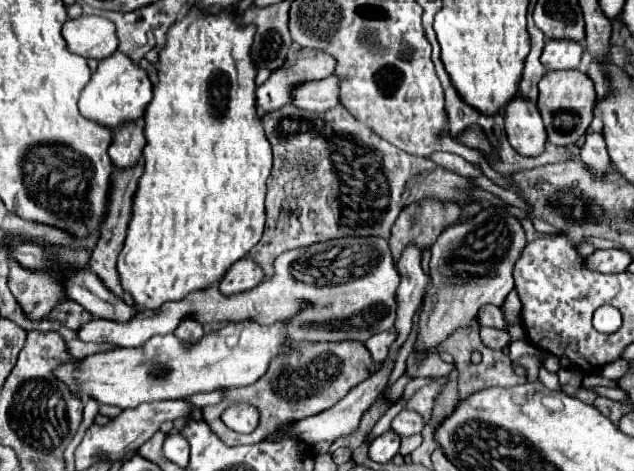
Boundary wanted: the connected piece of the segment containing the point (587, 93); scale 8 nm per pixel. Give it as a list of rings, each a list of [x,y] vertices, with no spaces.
[[[565,69],[565,71],[549,71],[539,81],[539,113],[543,117],[549,143],[565,147],[577,143],[585,131],[591,125],[593,109],[597,103],[593,81],[587,73],[581,73],[579,69]]]

